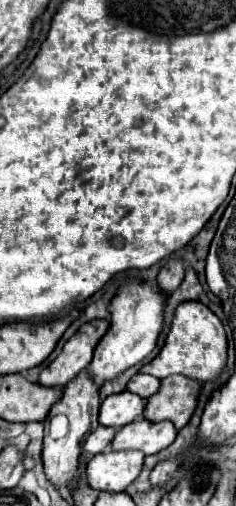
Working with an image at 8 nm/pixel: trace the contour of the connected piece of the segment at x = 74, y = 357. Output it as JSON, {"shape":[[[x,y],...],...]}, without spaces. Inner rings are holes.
{"shape":[[[94,319],[90,323],[84,323],[64,343],[62,353],[40,371],[38,383],[46,387],[64,387],[68,381],[72,381],[92,361],[94,347],[98,345],[106,331],[108,331],[106,319]]]}

